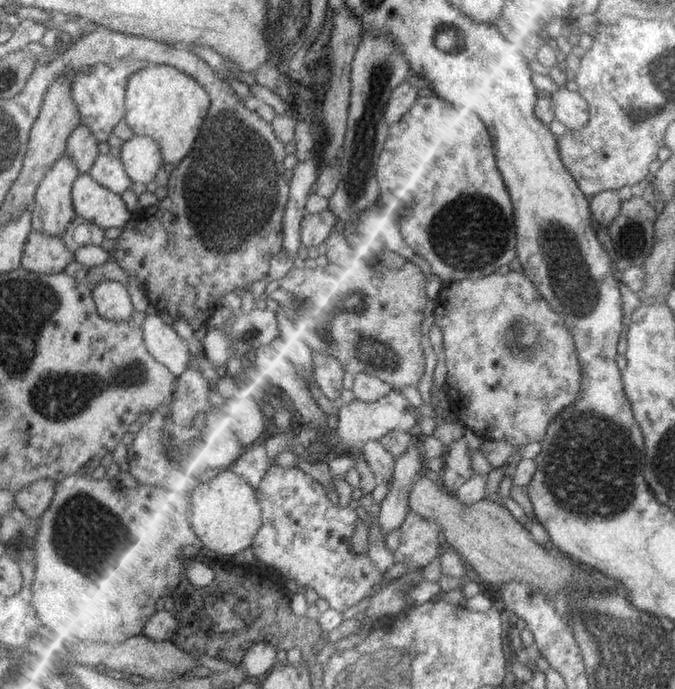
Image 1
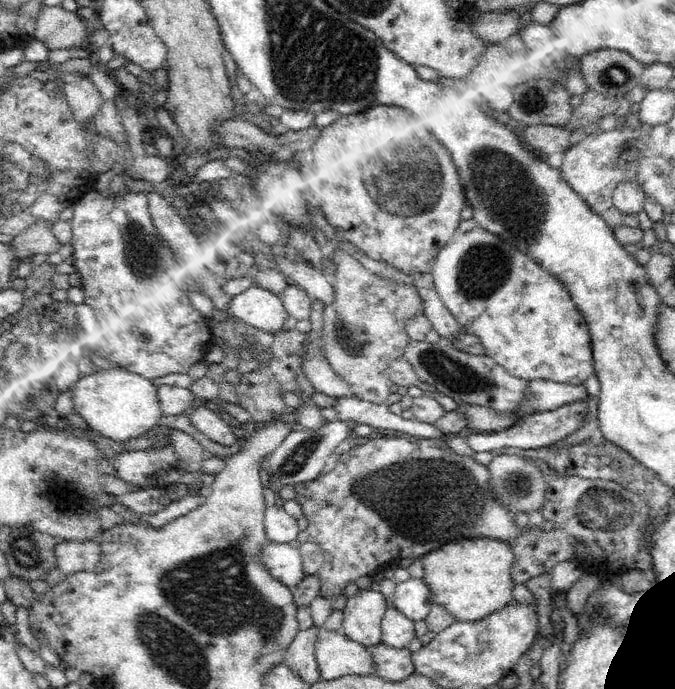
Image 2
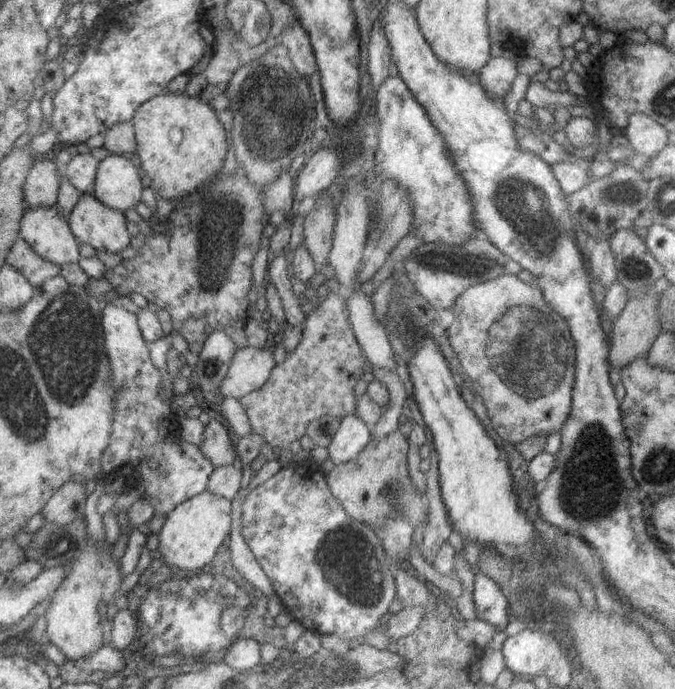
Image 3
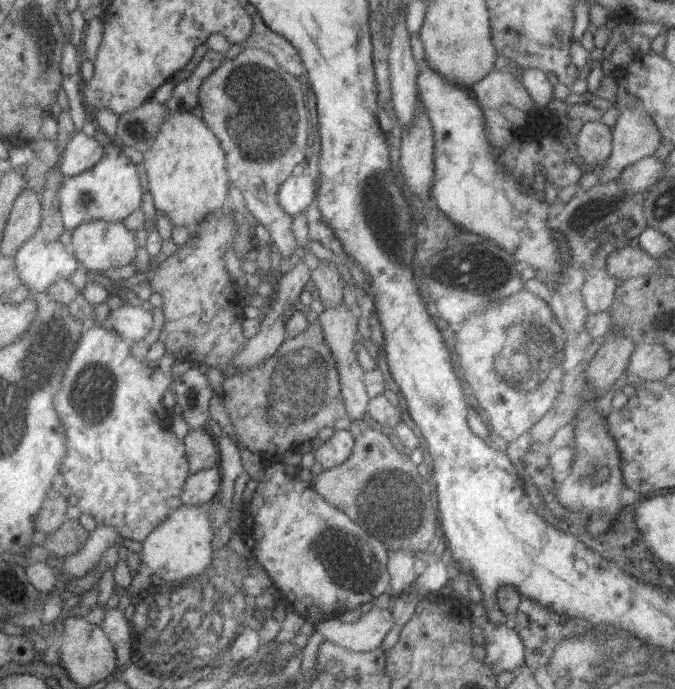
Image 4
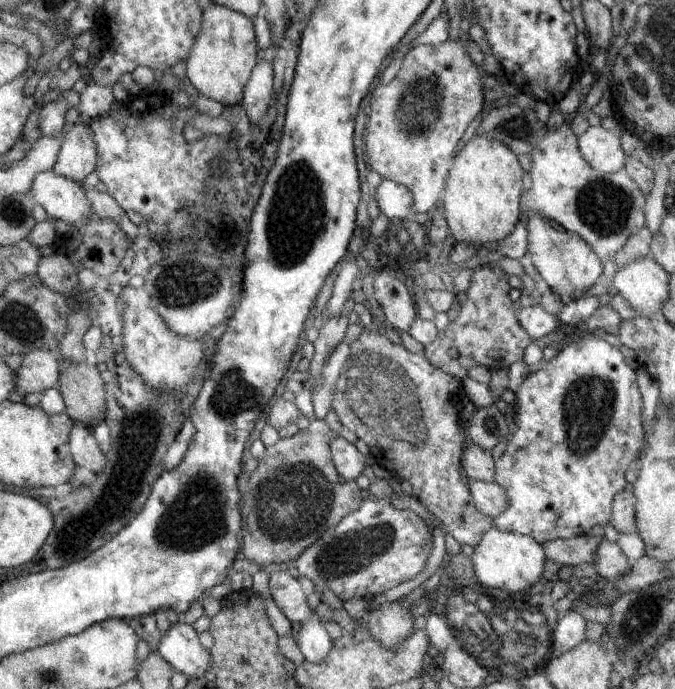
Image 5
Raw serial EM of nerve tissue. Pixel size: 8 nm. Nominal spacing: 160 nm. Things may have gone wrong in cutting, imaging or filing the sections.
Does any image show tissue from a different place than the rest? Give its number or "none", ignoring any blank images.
none

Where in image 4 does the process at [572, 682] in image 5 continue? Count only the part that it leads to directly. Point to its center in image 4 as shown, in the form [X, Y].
[87, 655]

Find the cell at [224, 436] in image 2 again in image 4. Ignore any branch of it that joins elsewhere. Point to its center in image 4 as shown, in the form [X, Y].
[203, 453]

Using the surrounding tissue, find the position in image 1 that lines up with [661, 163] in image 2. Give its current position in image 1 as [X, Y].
[621, 105]

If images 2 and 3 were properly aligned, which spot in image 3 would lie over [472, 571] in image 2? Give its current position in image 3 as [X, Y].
[180, 124]

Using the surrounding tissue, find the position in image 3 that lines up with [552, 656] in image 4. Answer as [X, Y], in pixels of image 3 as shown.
[546, 652]

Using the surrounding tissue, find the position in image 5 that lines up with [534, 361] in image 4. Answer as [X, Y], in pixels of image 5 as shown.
[140, 361]

